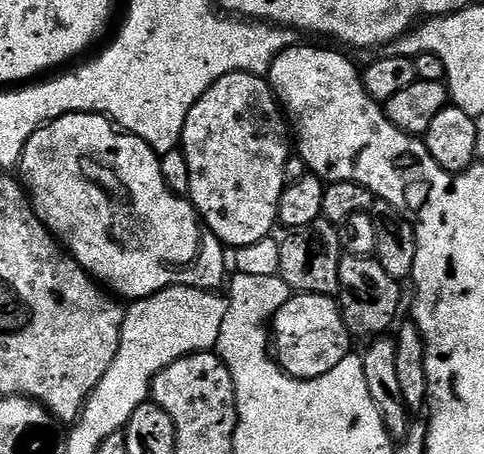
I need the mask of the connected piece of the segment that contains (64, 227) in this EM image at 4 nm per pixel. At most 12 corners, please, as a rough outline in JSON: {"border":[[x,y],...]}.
{"border":[[98,112],[42,125],[36,217],[128,302],[163,290],[198,213],[158,153]]}

